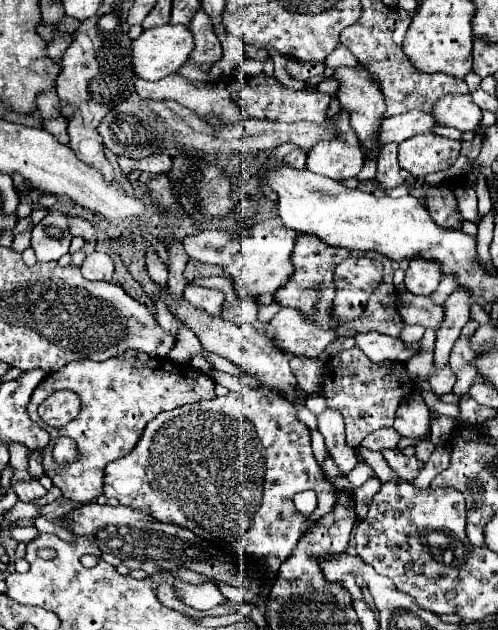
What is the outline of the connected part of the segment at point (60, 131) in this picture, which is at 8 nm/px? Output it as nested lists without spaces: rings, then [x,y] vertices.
[[[59,114],[59,116],[55,116],[55,118],[41,118],[41,120],[43,120],[43,128],[45,128],[45,130],[49,130],[61,144],[68,145],[68,120],[63,114]]]

